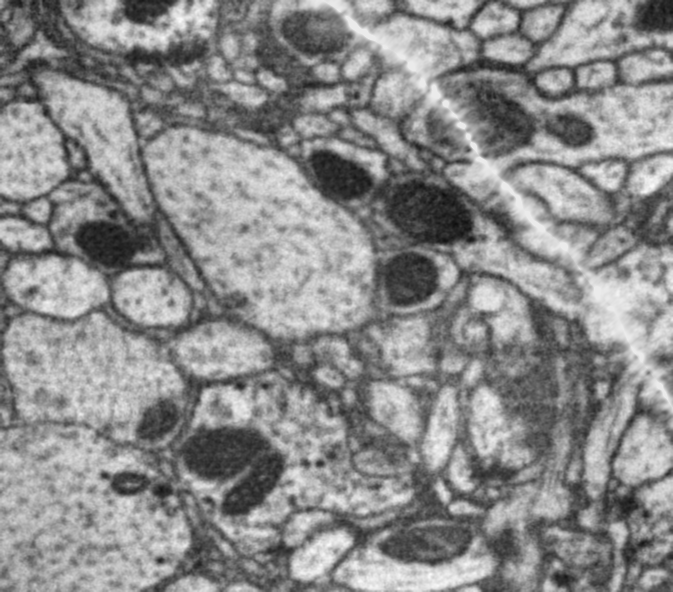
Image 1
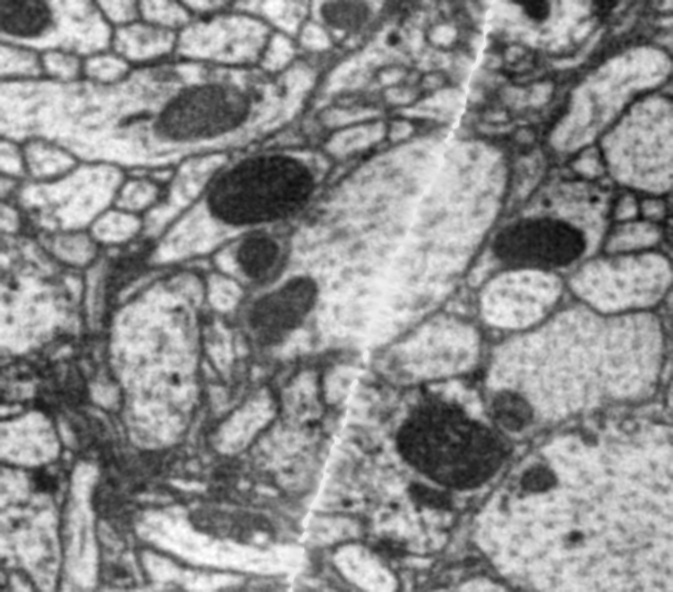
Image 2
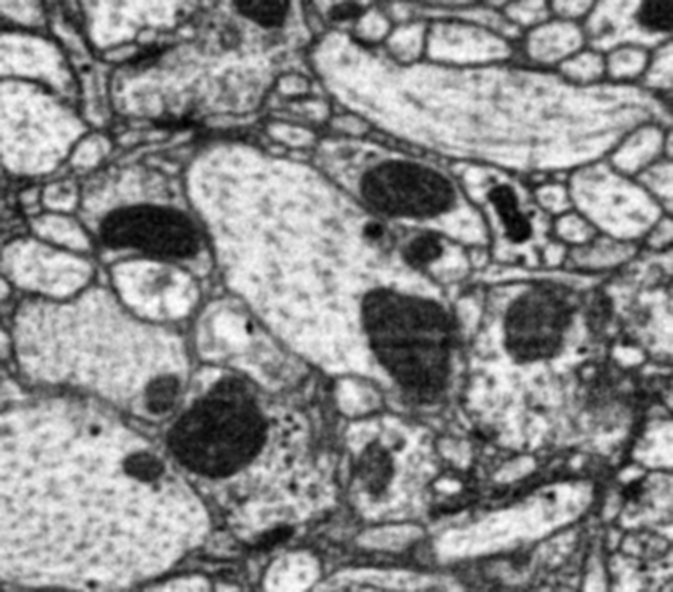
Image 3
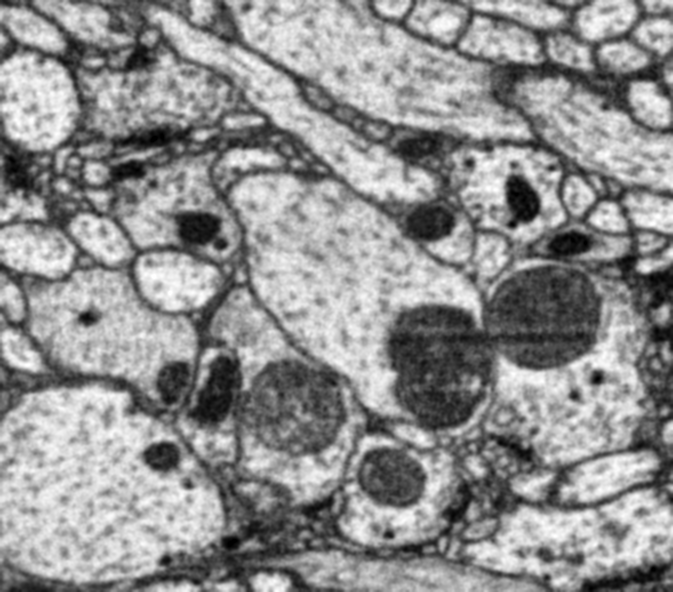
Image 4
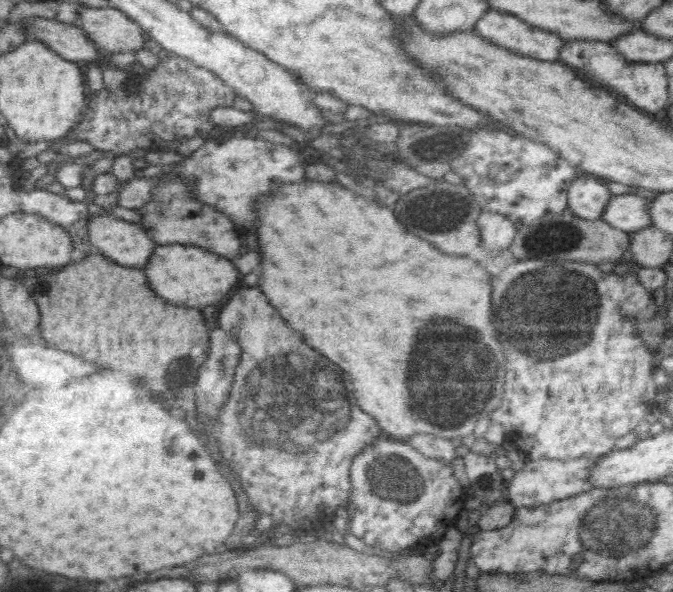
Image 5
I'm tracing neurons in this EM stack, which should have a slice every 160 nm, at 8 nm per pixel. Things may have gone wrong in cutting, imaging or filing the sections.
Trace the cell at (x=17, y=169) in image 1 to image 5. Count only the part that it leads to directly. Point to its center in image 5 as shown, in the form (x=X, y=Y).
(x=41, y=94)

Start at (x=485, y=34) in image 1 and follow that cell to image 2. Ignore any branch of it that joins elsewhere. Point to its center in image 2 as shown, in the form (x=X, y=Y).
(x=155, y=7)

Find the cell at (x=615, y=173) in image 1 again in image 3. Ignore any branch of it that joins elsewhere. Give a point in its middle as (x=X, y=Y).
(x=647, y=142)

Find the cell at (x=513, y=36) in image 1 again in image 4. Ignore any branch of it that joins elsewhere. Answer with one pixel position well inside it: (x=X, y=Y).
(x=608, y=16)

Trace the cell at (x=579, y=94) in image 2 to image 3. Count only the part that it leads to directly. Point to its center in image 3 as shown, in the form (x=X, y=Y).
(x=13, y=54)

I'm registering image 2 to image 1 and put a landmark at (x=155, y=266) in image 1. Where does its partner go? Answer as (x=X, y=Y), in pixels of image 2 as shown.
(x=519, y=268)

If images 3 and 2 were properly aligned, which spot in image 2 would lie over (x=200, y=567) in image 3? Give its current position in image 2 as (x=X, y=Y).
(x=470, y=574)

